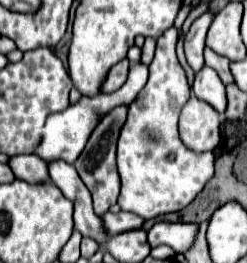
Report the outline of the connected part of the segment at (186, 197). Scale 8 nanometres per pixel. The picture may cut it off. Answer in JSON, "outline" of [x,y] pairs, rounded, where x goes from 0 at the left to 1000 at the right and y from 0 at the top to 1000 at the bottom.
{"outline":[[[704,103],[640,141],[632,209],[607,240],[607,300],[526,392],[510,468],[486,490],[470,627],[494,688],[478,779],[494,802],[623,833],[664,810],[745,795],[866,673],[862,578],[789,582],[753,567],[721,521],[721,437],[769,376],[753,278],[713,217],[721,125]]]}

